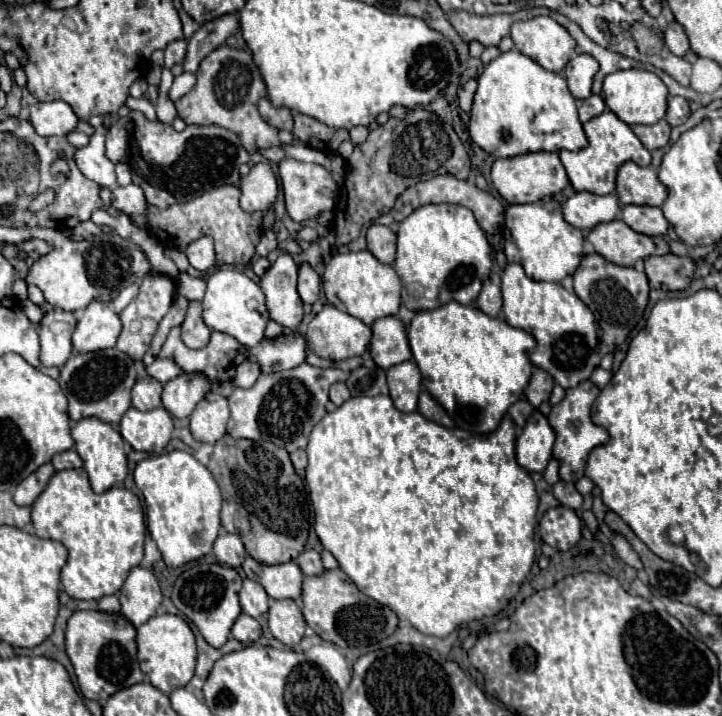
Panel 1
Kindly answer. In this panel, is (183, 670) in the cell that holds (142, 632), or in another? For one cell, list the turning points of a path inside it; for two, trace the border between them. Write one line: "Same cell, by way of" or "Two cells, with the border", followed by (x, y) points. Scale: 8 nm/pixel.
Same cell, by way of (185, 662)

